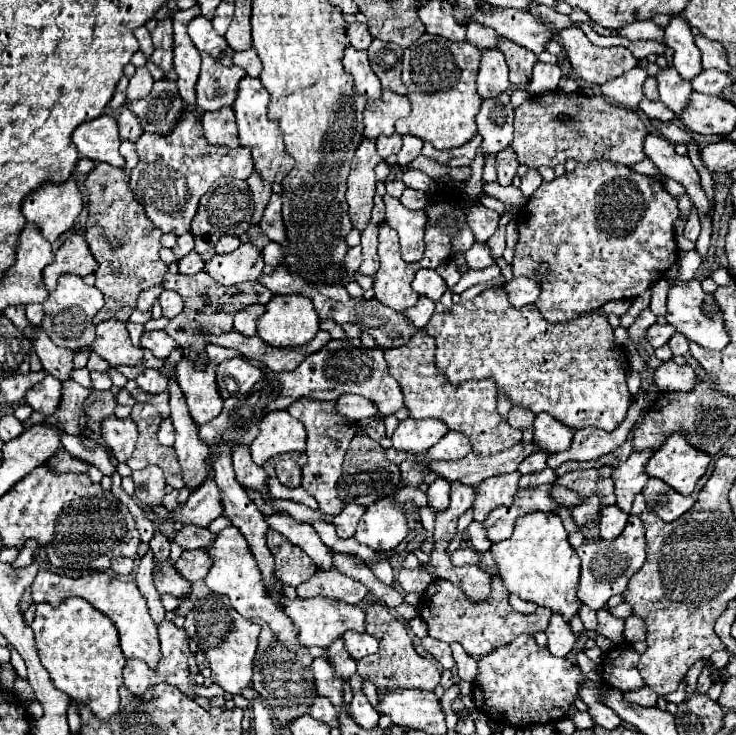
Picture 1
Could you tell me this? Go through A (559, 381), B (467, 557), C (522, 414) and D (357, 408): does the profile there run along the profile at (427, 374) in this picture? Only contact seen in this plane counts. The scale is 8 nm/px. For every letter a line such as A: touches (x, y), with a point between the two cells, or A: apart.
A: touches (446, 376)
B: apart
C: touches (513, 426)
D: apart

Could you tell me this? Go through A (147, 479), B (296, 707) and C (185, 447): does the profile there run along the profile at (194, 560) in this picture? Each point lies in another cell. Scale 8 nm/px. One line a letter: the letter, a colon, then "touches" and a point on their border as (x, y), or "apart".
A: apart
B: touches (212, 562)
C: apart

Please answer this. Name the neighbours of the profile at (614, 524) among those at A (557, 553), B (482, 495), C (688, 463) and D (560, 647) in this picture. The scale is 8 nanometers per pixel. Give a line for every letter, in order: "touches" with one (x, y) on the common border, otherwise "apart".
A: apart
B: apart
C: apart
D: apart

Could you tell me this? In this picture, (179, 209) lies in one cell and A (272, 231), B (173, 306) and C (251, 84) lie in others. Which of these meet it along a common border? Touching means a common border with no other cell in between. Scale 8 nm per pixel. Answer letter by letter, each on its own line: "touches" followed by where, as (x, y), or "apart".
A: apart
B: apart
C: touches (250, 155)

